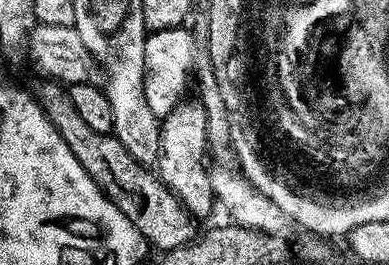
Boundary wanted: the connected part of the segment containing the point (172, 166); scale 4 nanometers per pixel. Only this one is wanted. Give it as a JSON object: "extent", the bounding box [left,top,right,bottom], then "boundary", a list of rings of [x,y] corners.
{"extent":[156,99,216,219],"boundary":[[[198,99],[186,101],[183,105],[175,104],[170,113],[161,118],[161,133],[159,135],[159,151],[156,162],[157,172],[166,186],[178,197],[182,206],[195,219],[206,217],[216,209],[216,200],[212,183],[211,170],[206,167],[208,161],[208,119],[205,107]]]}

